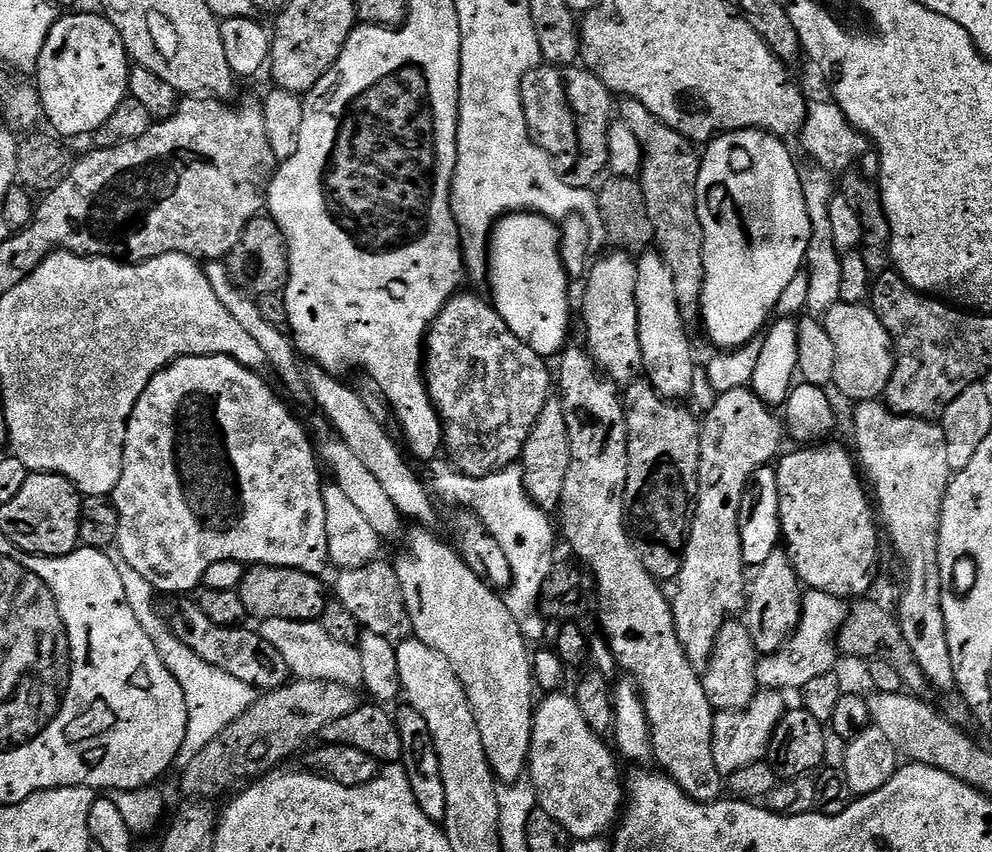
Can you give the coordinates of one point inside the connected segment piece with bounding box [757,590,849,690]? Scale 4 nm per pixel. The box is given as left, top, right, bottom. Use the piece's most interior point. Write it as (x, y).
(812, 650)

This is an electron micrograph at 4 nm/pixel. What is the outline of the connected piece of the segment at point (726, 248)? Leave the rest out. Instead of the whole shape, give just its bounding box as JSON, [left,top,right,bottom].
[697,128,811,350]

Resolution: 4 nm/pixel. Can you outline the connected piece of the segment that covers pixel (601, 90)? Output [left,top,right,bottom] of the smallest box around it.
[558,67,614,188]

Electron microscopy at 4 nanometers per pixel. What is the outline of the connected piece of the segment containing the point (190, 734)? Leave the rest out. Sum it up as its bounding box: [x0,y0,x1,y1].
[111,550,258,766]

